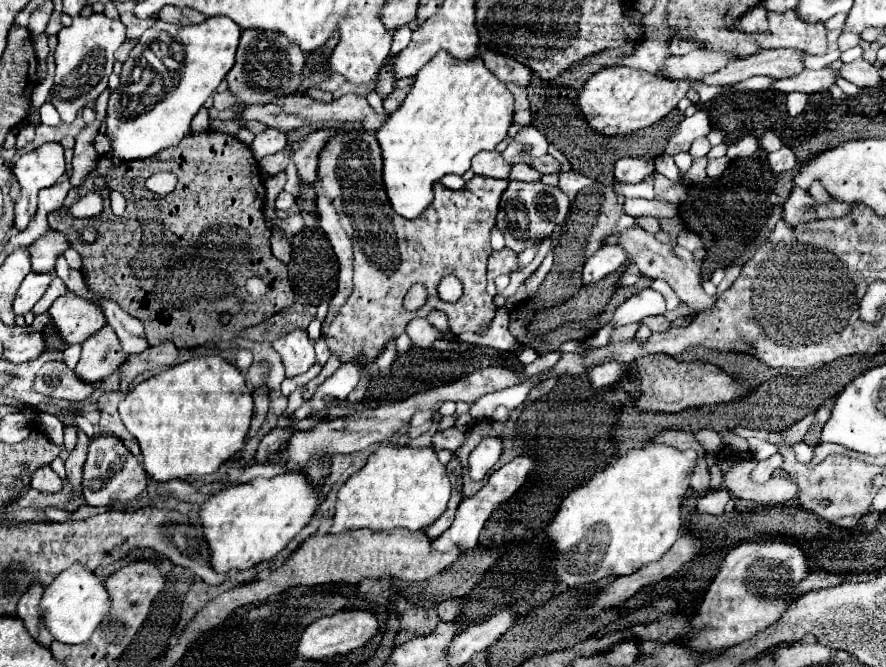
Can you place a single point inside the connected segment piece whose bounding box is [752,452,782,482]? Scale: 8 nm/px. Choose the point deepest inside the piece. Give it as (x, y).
(763, 471)

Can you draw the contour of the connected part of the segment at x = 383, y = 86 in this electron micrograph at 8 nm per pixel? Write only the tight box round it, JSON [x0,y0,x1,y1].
[376,64,396,98]

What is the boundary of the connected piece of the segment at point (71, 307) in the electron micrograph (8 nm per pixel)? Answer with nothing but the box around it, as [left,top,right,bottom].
[48,290,106,344]

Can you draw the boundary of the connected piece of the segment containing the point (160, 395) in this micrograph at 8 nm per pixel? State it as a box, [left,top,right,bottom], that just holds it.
[118,356,252,480]

